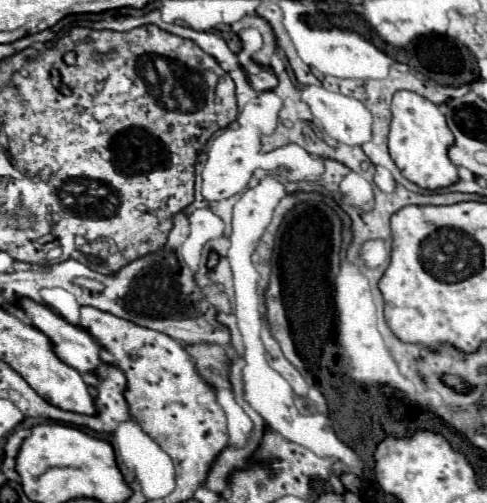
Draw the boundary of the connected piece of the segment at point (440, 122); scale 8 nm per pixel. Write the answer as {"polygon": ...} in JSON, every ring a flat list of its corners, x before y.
{"polygon":[[397,91,393,95,393,121,389,131,389,153,395,165,401,169,403,177,417,183,423,189,449,187,459,179,455,165,447,157,447,149,453,143,453,133,439,107,429,99,413,91]]}

